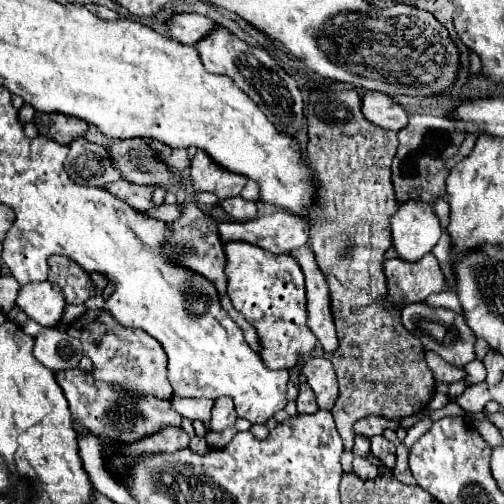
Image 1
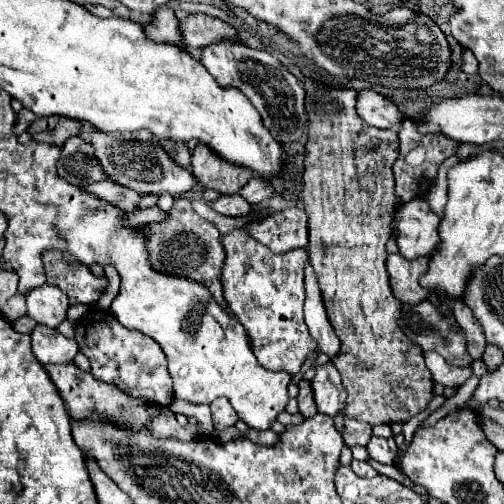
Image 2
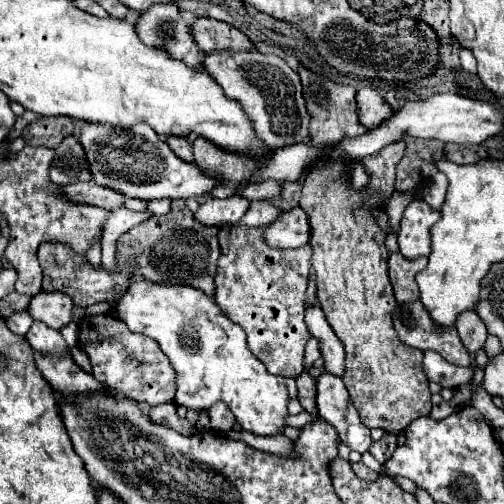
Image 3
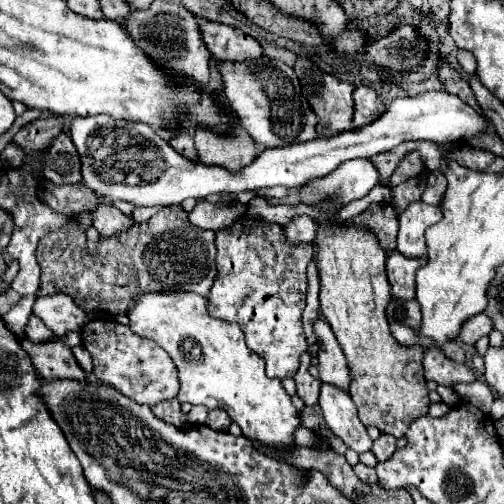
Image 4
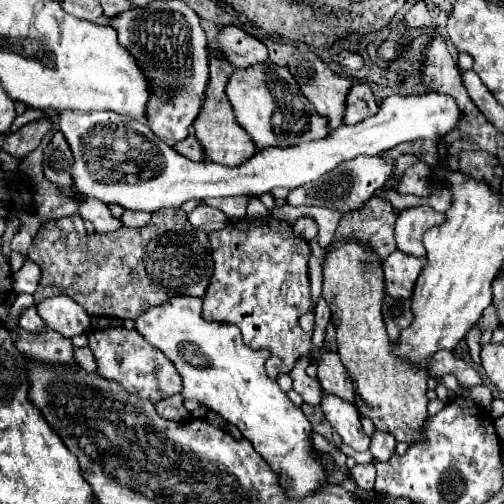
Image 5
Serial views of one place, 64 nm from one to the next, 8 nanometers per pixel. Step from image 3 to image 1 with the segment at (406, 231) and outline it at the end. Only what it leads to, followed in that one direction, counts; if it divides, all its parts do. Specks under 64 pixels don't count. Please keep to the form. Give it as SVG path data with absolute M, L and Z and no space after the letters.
M408 200L398 204L396 214L390 216L390 230L398 258L416 262L436 246L440 238L440 220L430 204Z

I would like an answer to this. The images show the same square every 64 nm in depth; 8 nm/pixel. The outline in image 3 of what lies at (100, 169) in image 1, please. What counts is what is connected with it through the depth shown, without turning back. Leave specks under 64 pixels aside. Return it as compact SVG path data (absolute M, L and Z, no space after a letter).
M76 136L64 138L62 144L56 148L56 156L50 166L50 176L56 184L76 184L92 180L84 146Z

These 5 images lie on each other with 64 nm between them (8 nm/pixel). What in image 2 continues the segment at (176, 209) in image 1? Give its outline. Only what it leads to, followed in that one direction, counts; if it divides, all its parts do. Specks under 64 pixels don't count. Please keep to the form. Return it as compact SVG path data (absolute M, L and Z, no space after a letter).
M154 206L154 208L146 208L146 210L134 210L128 212L128 220L132 226L140 226L140 224L152 224L156 220L164 220L164 216L168 216L168 212L164 212L162 208Z

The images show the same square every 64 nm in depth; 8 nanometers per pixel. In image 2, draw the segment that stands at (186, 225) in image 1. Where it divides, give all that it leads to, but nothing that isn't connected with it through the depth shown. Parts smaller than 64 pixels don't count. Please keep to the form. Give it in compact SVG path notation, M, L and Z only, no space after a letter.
M176 198L174 206L168 214L166 220L154 222L146 226L148 234L148 252L150 252L150 262L156 266L156 270L192 278L196 282L202 282L210 288L210 292L216 296L216 302L233 316L228 308L228 302L224 300L222 294L222 284L220 284L220 272L224 266L224 248L220 240L220 232L212 222L206 222L202 216L198 216L192 208L192 202L188 198Z

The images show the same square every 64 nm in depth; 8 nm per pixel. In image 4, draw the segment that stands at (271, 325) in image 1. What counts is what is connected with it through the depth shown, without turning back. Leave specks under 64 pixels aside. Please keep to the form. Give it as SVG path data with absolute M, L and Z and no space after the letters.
M242 218L230 228L216 232L216 268L218 276L208 296L208 308L214 318L236 322L246 334L246 344L250 350L266 360L266 374L270 378L292 378L300 368L300 354L304 350L304 330L302 330L302 310L306 306L306 268L312 262L312 244L292 246L282 236L282 226L266 224Z

